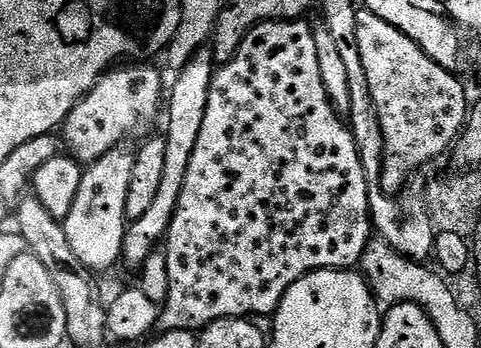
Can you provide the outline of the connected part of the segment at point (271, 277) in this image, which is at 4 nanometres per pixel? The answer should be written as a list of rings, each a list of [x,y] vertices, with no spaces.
[[[304,19],[296,20],[264,20],[243,38],[237,57],[231,62],[220,65],[214,71],[211,90],[207,98],[207,114],[203,114],[203,130],[199,130],[199,142],[195,146],[195,154],[191,154],[191,166],[187,166],[187,178],[183,182],[183,190],[179,194],[177,213],[169,227],[169,235],[163,242],[166,254],[167,272],[170,276],[170,292],[160,305],[160,316],[156,327],[161,332],[171,330],[187,330],[197,332],[206,328],[211,322],[243,316],[246,318],[272,317],[277,311],[283,294],[299,278],[318,268],[340,268],[353,270],[360,265],[363,254],[370,240],[374,239],[375,229],[373,216],[369,213],[369,190],[371,177],[366,174],[361,161],[357,144],[353,141],[353,130],[334,108],[329,94],[323,84],[323,74],[319,70],[319,50],[316,46],[314,25],[304,24]]]

